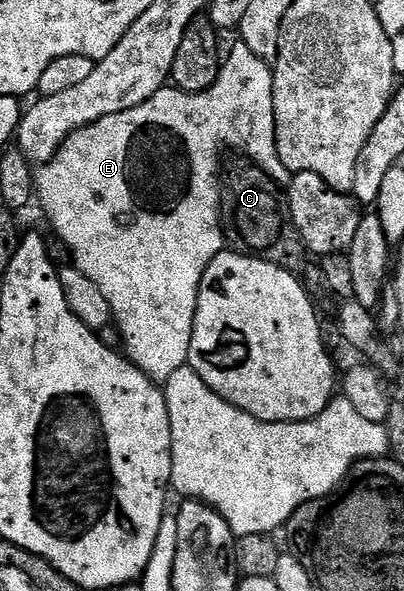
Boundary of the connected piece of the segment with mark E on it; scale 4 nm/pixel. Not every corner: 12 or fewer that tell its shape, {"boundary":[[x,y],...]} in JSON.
{"boundary":[[237,43],[35,173],[152,381],[186,368],[226,248],[221,145],[280,166],[273,71]]}

